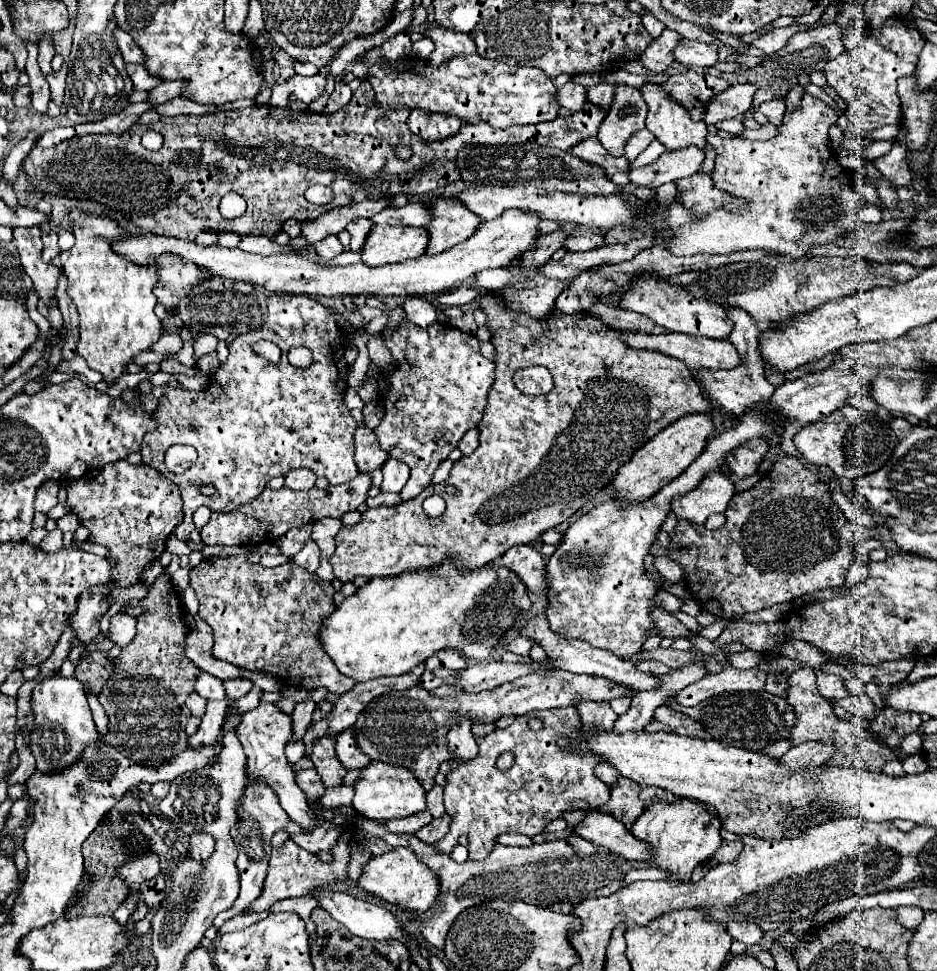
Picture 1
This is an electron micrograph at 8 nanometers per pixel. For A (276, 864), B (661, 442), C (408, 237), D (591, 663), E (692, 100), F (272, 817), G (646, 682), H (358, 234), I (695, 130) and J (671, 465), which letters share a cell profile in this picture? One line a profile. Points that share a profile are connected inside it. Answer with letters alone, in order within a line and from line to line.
A
B J
C
D G
E
F
H
I

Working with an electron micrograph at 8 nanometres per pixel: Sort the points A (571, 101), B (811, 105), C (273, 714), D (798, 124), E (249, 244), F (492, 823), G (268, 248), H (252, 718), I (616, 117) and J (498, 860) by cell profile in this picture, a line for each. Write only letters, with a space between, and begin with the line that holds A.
A
B D
C H
E G
F
I
J

